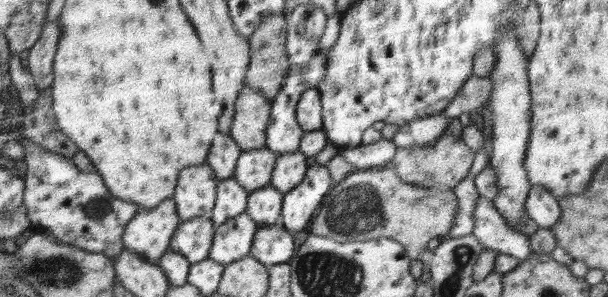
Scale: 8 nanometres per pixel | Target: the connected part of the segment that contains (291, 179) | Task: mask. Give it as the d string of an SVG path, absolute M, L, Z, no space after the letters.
M300 150L285 152L277 158L276 169L272 171L272 182L269 185L285 195L304 182L307 173L307 163L305 163L303 152Z

